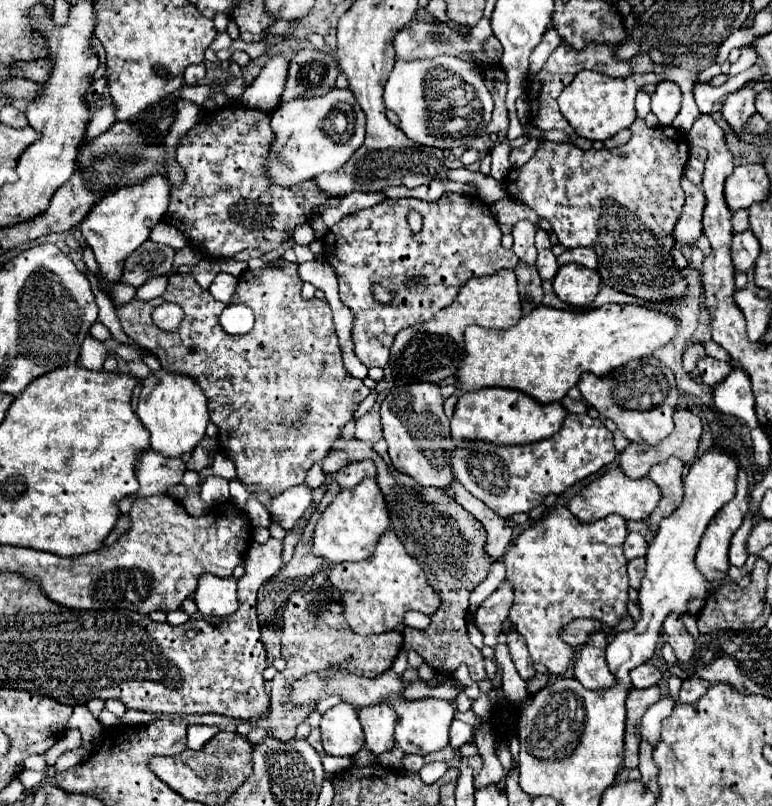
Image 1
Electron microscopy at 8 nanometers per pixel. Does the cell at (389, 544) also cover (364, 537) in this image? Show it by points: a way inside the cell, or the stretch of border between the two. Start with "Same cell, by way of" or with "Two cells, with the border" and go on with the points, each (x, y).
Two cells, with the border (329, 566), (346, 561), (358, 562), (367, 560), (367, 558), (373, 555), (381, 536), (390, 529)

